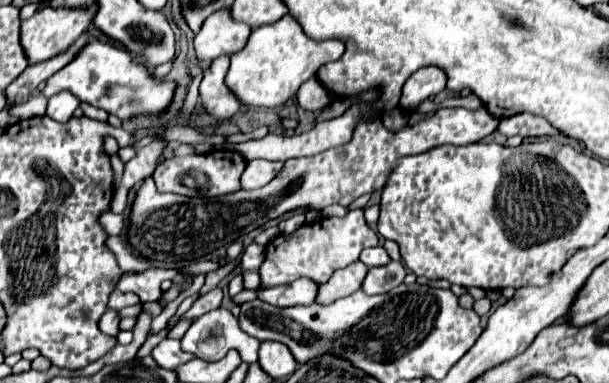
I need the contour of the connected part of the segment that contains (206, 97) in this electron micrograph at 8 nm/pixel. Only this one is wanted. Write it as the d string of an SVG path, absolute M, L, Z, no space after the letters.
M228 55L216 57L212 65L204 71L204 79L200 83L200 99L206 107L206 113L218 121L230 119L240 107L238 97L224 83L228 65L230 65Z

